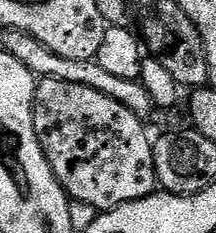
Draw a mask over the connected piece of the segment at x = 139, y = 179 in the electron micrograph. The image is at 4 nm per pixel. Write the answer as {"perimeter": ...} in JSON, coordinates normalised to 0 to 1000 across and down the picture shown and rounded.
{"perimeter":[[[181,335],[162,356],[162,425],[153,429],[153,549],[171,601],[199,639],[208,687],[227,687],[227,721],[245,755],[282,790],[282,807],[310,828],[315,854],[389,867],[426,880],[458,910],[532,901],[551,884],[574,884],[602,867],[630,867],[657,850],[704,845],[722,828],[727,785],[718,777],[718,708],[708,704],[708,622],[704,579],[681,579],[667,511],[616,498],[579,446],[523,429],[523,412],[486,412],[486,395],[449,395],[449,378],[394,378],[394,361],[329,361],[319,343],[264,343],[259,335]]]}

